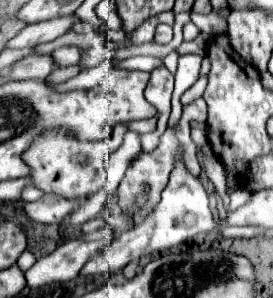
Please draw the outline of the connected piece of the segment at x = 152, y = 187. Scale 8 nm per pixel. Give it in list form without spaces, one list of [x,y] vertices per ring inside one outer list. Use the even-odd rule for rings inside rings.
[[[166,128],[166,132],[160,136],[160,144],[156,146],[154,152],[150,152],[150,154],[140,152],[130,162],[126,176],[122,178],[122,182],[118,186],[118,206],[128,208],[128,204],[132,204],[132,200],[136,200],[136,196],[146,194],[144,208],[140,208],[138,216],[148,216],[148,212],[152,212],[152,208],[156,206],[156,200],[160,200],[160,192],[164,190],[164,184],[168,184],[168,176],[170,176],[172,168],[176,166],[176,160],[184,160],[184,166],[188,168],[188,172],[192,172],[192,176],[196,176],[196,178],[200,176],[202,166],[198,161],[198,146],[190,138],[190,128]]]

